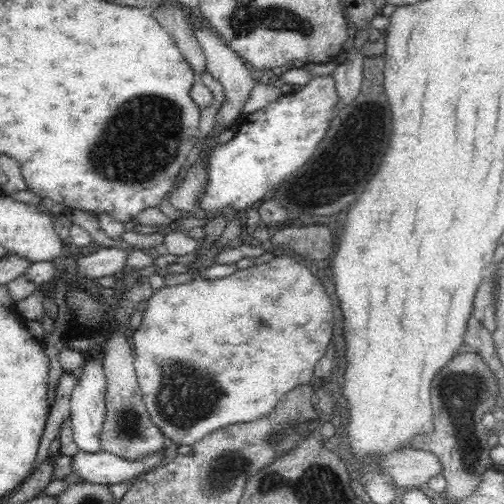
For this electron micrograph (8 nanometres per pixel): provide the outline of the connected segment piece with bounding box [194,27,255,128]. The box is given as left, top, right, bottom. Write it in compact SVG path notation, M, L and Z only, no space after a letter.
M194 28L195 38L199 43L200 49L206 58L206 69L208 72L217 79L220 84L223 85L226 101L223 107L219 110L217 116L217 128L220 126L231 126L235 127L234 119L238 114L241 114L240 108L242 108L242 102L248 99L247 95L250 95L252 88L255 86L255 81L251 76L251 72L245 67L245 61L231 51L226 45L219 34L216 34L212 29L207 28Z

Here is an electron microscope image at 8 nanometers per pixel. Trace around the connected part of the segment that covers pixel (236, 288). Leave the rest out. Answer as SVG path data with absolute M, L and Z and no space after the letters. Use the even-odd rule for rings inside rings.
M279 253L278 256L267 261L259 260L251 267L238 269L221 279L194 278L188 282L155 291L150 296L147 308L141 314L140 325L130 331L140 396L150 421L160 429L164 438L170 438L174 444L192 446L219 428L258 420L258 417L267 415L274 410L278 400L282 399L285 394L298 385L308 385L315 379L315 366L331 349L332 329L334 328L334 313L332 312L334 312L332 302L320 280L310 273L309 266L303 265L302 262L294 262L294 257L288 253Z

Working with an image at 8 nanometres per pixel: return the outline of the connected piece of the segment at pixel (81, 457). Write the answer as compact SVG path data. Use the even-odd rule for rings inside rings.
M78 449L71 456L71 473L82 479L82 482L113 485L134 478L136 474L150 470L163 457L163 450L137 461L126 461L115 454L100 450L98 452L82 452Z

